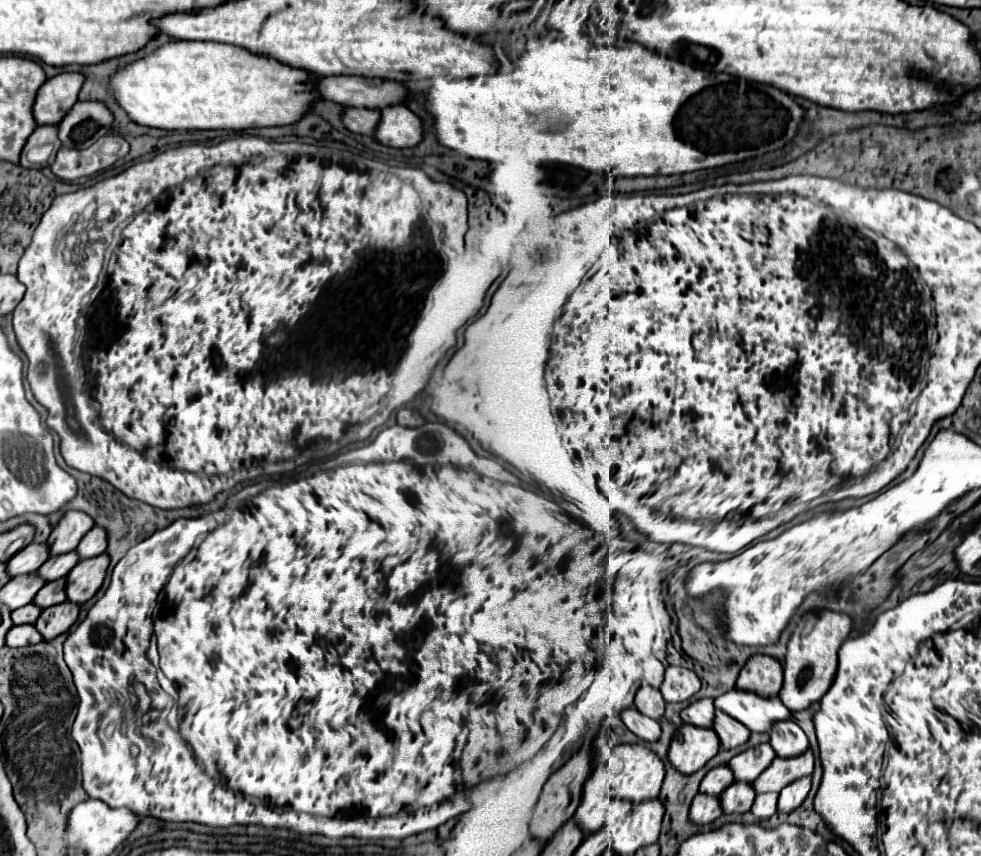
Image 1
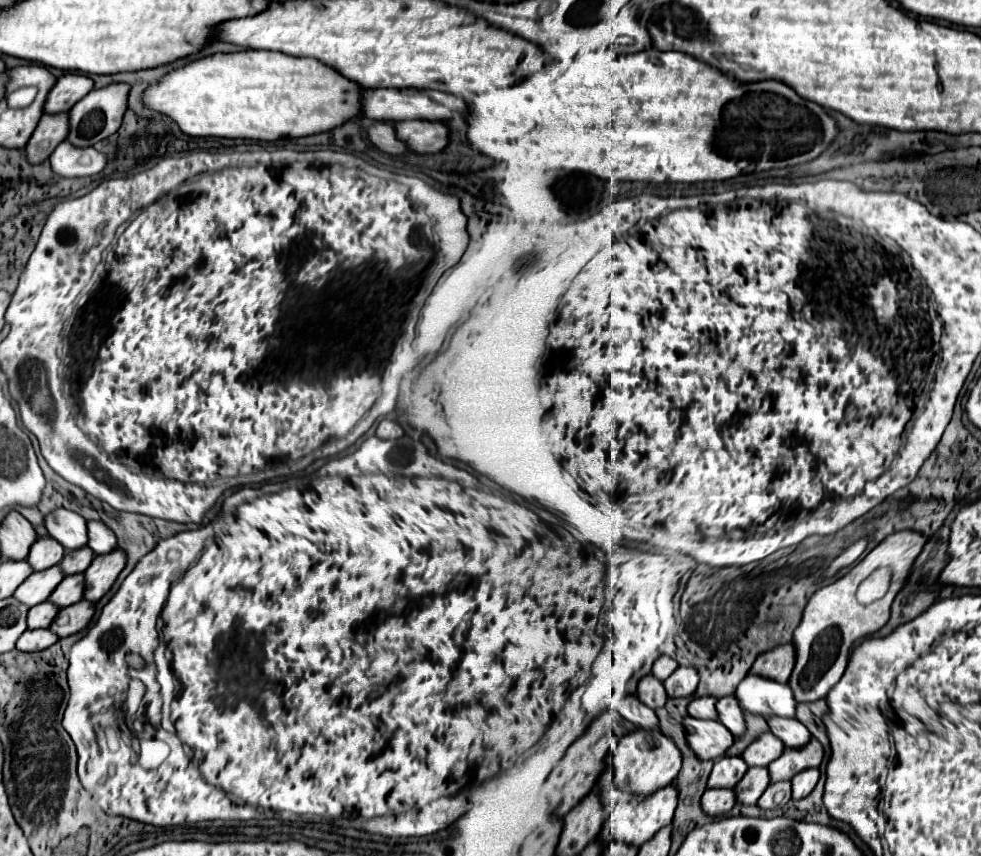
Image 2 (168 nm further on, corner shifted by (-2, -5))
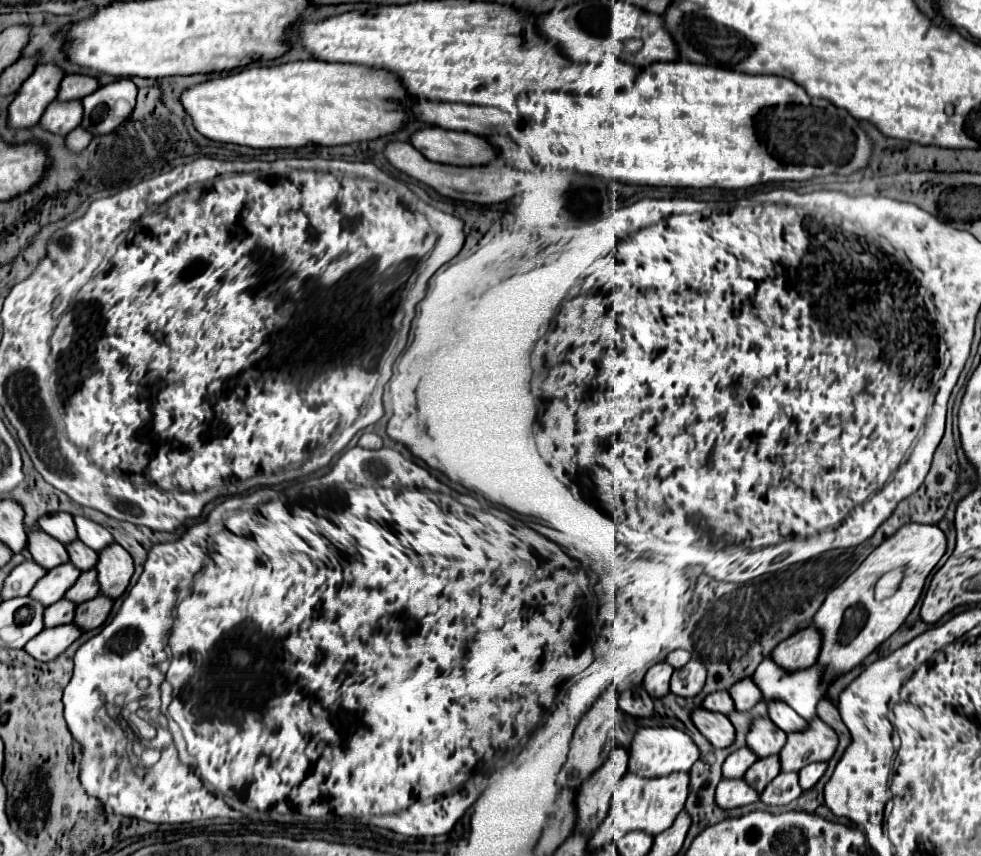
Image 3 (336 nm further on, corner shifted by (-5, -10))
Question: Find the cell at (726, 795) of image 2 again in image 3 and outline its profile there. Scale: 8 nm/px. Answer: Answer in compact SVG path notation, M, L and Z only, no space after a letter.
M722 778L720 784L718 784L718 788L716 788L716 802L724 810L756 802L758 798L760 798L758 792L752 790L752 788L748 788L748 784L744 782L744 778L734 778L734 780Z

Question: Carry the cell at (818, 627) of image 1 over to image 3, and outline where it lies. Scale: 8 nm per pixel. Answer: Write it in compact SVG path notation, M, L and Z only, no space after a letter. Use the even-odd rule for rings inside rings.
M904 524L888 540L884 540L838 588L834 588L822 608L814 616L814 626L822 632L822 650L818 664L826 668L828 678L838 678L846 670L858 666L870 652L876 650L886 638L890 638L916 606L924 582L932 568L946 552L946 536L938 526L930 524ZM894 568L904 568L904 578L890 598L876 600L874 586L878 578Z

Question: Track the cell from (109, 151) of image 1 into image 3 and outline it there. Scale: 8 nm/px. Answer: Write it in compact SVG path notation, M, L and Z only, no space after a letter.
M78 126L76 130L72 130L72 132L68 134L66 144L68 144L70 150L80 152L80 150L84 150L84 148L90 144L90 140L92 140L92 134L90 134L88 130L84 130L82 126Z

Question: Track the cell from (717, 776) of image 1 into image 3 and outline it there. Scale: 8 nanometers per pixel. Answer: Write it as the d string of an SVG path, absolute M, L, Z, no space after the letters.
M744 746L744 748L732 752L732 754L726 758L726 762L724 762L724 766L722 766L722 774L724 774L724 778L742 778L744 772L746 772L756 760L758 760L758 756L756 756L748 746Z

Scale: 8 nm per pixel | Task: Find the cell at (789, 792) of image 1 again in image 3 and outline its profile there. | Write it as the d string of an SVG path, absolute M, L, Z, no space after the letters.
M812 762L812 764L804 766L798 772L800 774L800 786L802 786L802 790L810 790L820 780L820 776L826 772L826 766L828 766L828 762Z

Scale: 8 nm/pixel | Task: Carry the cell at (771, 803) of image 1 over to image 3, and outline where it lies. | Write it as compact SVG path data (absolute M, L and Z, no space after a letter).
M780 772L760 794L760 800L764 804L776 804L784 806L796 800L802 794L802 788L798 784L798 774L796 772Z

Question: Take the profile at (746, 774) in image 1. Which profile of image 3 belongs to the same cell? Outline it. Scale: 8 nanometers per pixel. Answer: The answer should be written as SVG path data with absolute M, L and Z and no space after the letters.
M756 716L752 720L750 732L748 732L748 746L756 752L758 758L778 754L780 748L784 748L786 732L776 728L776 724L768 716Z

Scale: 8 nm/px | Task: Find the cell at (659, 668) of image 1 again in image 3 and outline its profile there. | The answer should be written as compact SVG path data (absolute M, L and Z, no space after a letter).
M674 650L674 652L670 652L670 654L668 654L666 662L668 662L668 664L672 664L674 668L680 668L680 666L684 666L690 658L692 658L692 654L690 654L688 650Z

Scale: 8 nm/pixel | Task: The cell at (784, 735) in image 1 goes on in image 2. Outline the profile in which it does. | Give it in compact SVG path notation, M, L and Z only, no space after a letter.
M769 717L769 729L775 737L783 741L785 747L797 749L805 747L811 741L811 733L805 725L801 725L797 719L785 719L785 717Z

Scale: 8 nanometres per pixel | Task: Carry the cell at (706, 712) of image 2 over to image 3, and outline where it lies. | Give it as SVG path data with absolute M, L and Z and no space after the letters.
M718 690L718 692L708 694L706 700L702 702L702 706L708 708L708 710L730 714L734 710L734 700L732 700L732 696L730 696L728 690Z

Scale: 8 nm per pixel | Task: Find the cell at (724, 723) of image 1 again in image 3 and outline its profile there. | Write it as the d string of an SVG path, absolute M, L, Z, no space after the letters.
M752 676L736 682L736 684L730 688L730 692L732 692L732 698L734 698L736 710L750 710L750 708L756 706L760 700L764 700L764 698L762 698L762 692L760 692L760 688L754 684Z

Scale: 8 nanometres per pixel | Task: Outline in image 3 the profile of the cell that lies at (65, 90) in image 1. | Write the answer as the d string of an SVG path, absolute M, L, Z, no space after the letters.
M68 74L60 82L58 100L82 100L84 96L98 90L98 80L86 74Z

